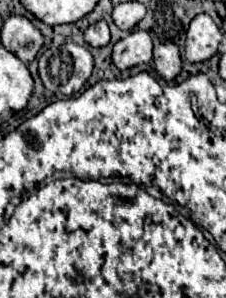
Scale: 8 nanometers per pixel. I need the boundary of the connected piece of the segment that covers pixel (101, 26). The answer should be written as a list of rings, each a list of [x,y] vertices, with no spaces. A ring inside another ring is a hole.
[[[97,21],[93,23],[87,31],[85,31],[85,41],[91,47],[105,47],[111,41],[111,31],[109,25],[105,21]]]

